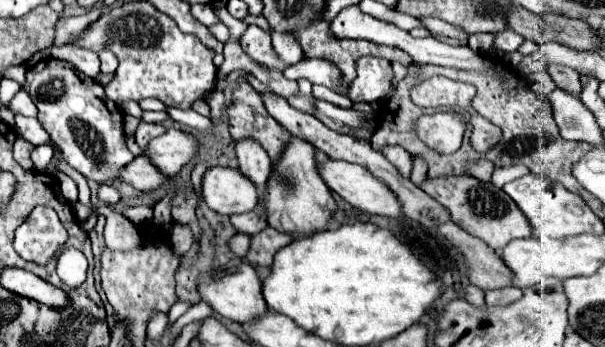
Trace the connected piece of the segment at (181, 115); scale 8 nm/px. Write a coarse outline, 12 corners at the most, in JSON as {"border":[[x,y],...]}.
{"border":[[166,108],[174,122],[196,130],[210,130],[210,118],[194,110]]}

